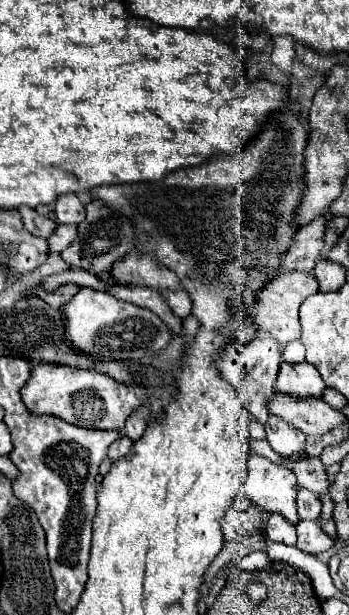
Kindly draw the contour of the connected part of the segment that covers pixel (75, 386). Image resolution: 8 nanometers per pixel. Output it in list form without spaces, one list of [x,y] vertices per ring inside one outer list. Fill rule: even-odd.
[[[40,364],[32,368],[32,378],[22,388],[22,402],[34,414],[54,414],[80,428],[122,430],[126,418],[142,404],[132,386],[114,382],[102,372],[80,370],[64,364]]]

